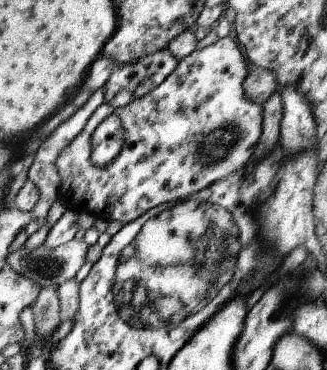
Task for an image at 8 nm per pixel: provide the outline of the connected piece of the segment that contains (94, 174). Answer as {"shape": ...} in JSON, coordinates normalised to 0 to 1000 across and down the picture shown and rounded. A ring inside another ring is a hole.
{"shape":[[[700,95],[550,159],[535,192],[523,192],[492,230],[450,257],[410,268],[394,284],[349,292],[333,278],[309,281],[278,308],[248,359],[174,424],[171,449],[187,481],[177,538],[205,568],[235,576],[272,570],[297,589],[364,600],[379,611],[474,557],[526,557],[624,514],[651,492],[743,457],[765,441],[804,370],[804,289],[761,273],[746,243],[746,214],[758,208],[761,181],[731,116],[713,95]],[[346,308],[370,324],[385,373],[358,424],[306,454],[281,446],[278,373],[287,349]]]}

